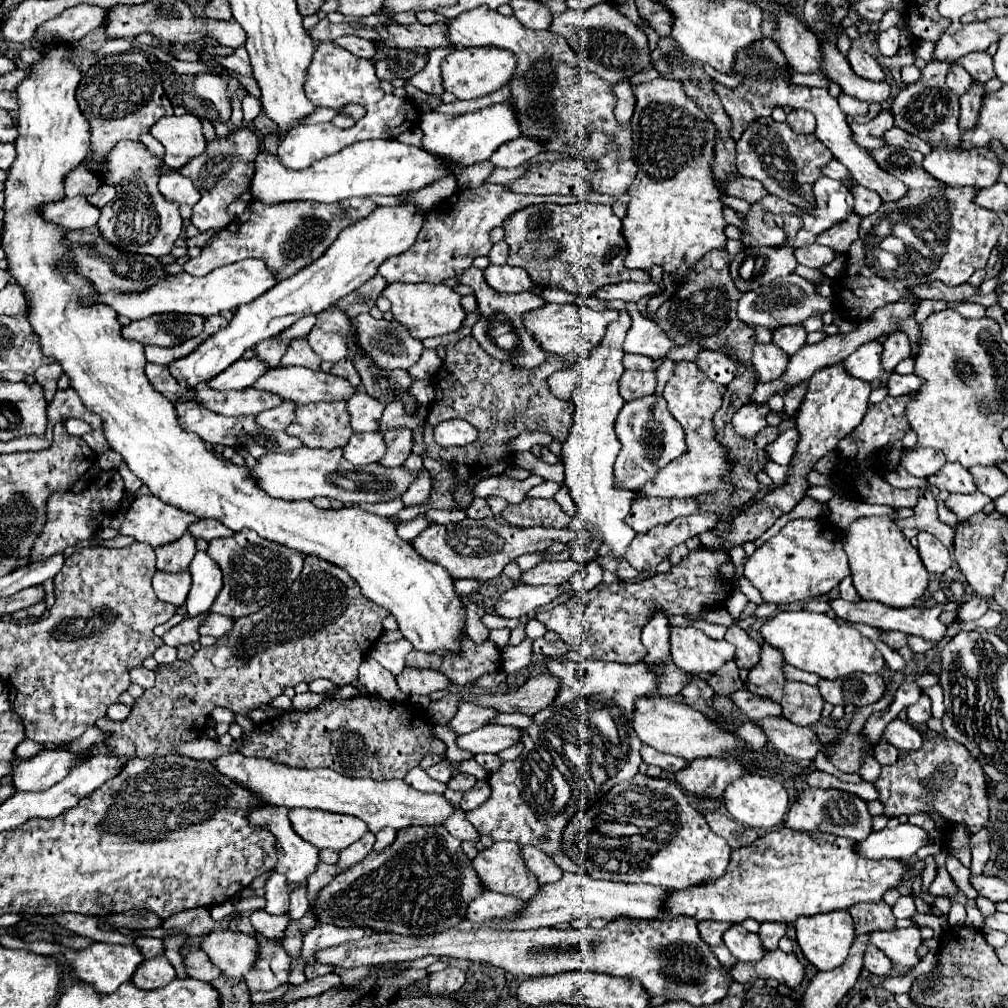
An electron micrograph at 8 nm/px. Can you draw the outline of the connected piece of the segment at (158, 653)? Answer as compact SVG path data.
M159 646L153 654L153 658L157 658L159 662L173 662L173 658L177 658L177 650L171 648L171 646Z

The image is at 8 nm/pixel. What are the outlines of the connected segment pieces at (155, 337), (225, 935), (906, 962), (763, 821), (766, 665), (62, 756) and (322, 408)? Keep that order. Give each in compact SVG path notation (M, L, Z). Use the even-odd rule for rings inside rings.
M155 314L145 320L123 326L125 340L137 340L151 346L179 346L203 332L203 318L191 314Z
M215 930L201 938L201 950L225 976L241 978L257 960L259 942L239 930Z
M917 928L875 930L873 934L869 934L869 942L881 948L881 952L903 970L909 970L919 962L917 948L921 946L921 934Z
M755 772L755 774L745 774L745 776L733 780L723 792L723 804L737 822L751 826L751 828L771 830L771 828L783 824L783 816L789 810L789 796L787 796L785 786L777 778Z
M765 644L763 652L761 652L761 662L757 666L753 666L753 670L749 672L749 676L745 680L745 688L761 698L781 702L783 682L785 682L781 664L783 664L781 652Z
M41 750L35 758L21 760L13 766L11 782L15 790L21 792L47 790L65 778L65 774L75 766L75 760L89 756L91 750L87 754L71 754L67 750Z
M347 402L337 404L305 404L297 406L295 420L285 430L289 436L297 436L303 444L311 442L315 436L315 448L343 448L353 428L349 426Z

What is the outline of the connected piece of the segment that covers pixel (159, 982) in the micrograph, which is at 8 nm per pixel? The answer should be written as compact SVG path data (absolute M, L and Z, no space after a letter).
M155 956L145 960L145 966L139 966L131 982L141 990L153 990L167 986L175 976L175 968L169 964L169 960L165 956Z

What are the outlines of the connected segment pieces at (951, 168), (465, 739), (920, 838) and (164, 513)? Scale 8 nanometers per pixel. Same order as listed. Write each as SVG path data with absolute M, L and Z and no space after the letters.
M937 146L923 160L923 170L943 186L973 186L987 188L997 182L999 160L987 148L947 150Z
M483 726L469 734L457 736L457 746L461 750L475 754L497 754L515 742L519 742L521 730L513 726Z
M907 822L897 828L883 828L869 834L865 842L855 842L855 850L861 850L861 856L865 858L893 858L907 862L907 858L927 844L931 844L929 834Z
M147 494L131 502L125 520L119 526L119 534L133 536L137 542L147 542L157 548L181 538L195 520L193 514Z

